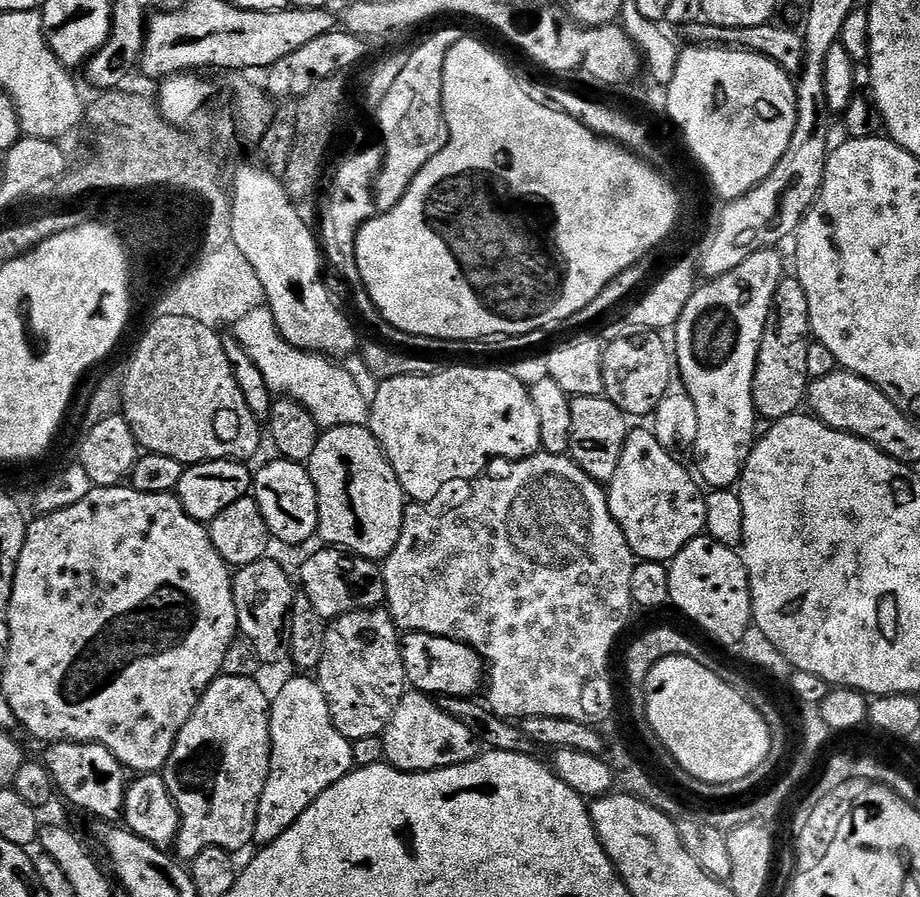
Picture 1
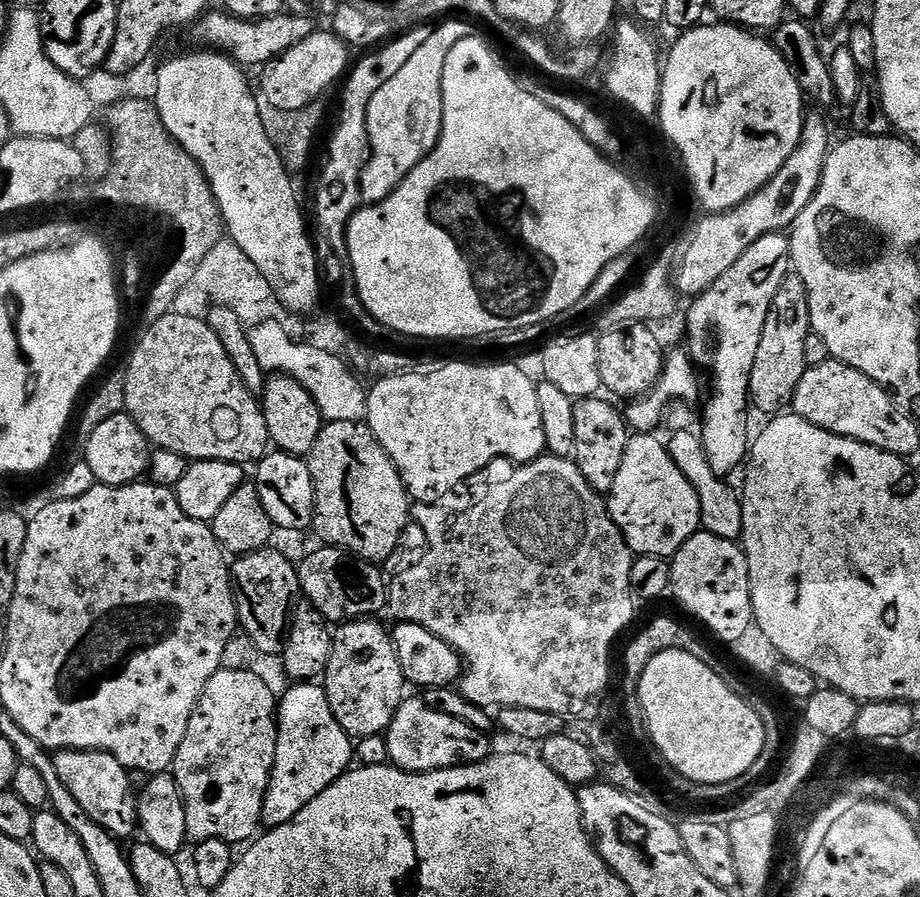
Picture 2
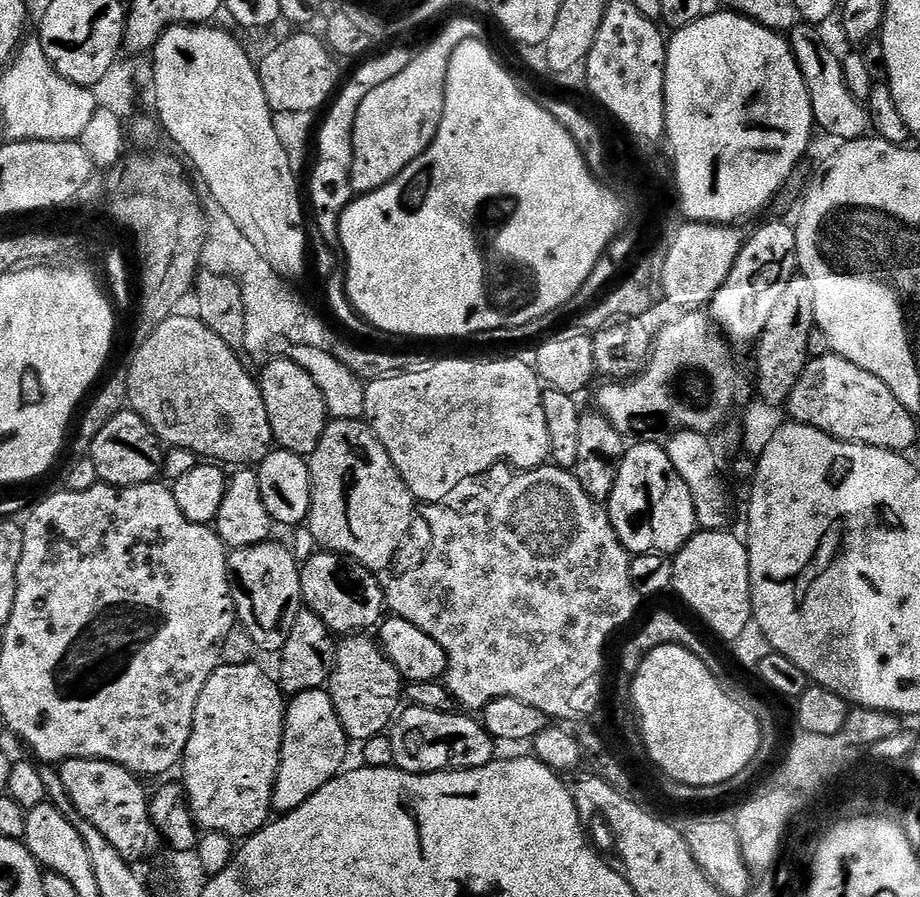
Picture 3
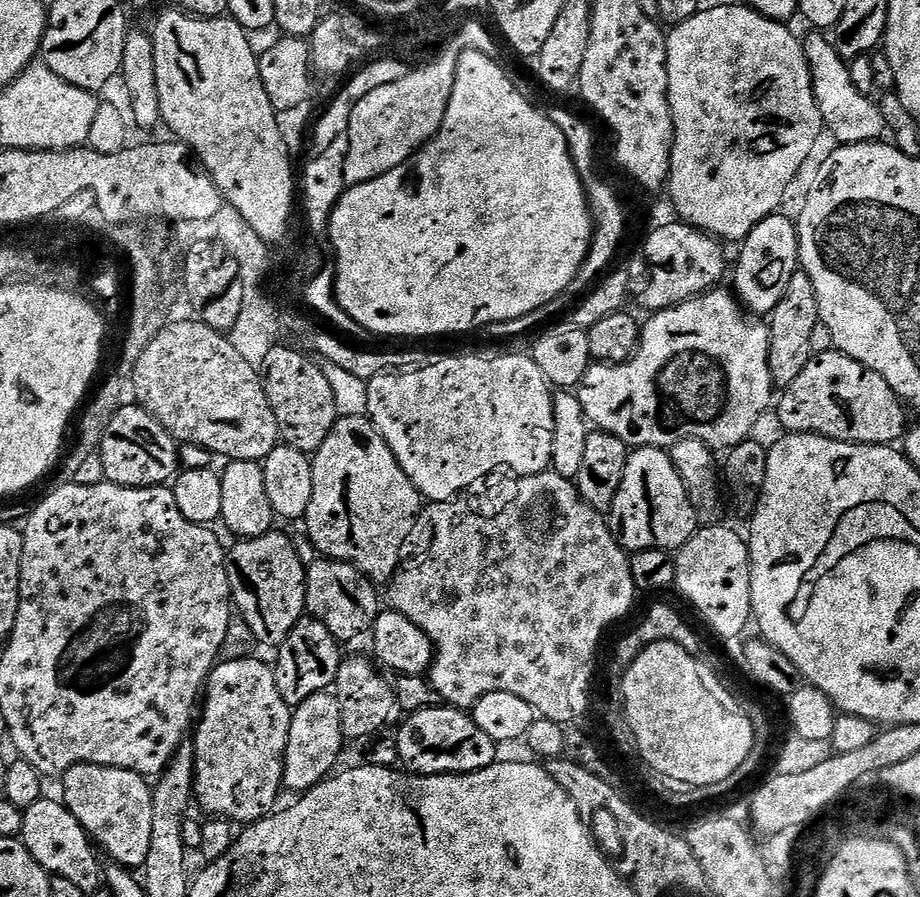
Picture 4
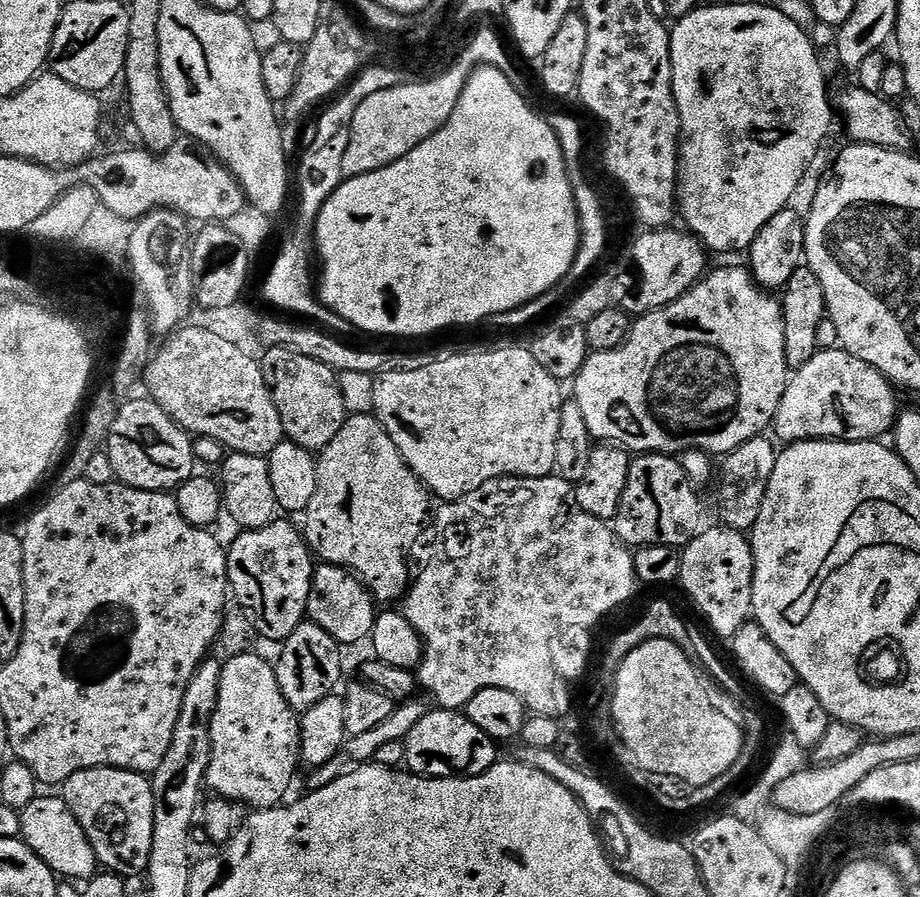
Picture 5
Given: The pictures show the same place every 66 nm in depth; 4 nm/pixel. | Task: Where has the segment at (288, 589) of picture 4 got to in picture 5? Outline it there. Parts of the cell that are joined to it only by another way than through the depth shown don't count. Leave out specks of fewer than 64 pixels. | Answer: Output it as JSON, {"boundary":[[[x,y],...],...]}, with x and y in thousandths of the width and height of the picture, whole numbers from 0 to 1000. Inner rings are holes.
{"boundary":[[[302,577],[297,584],[284,589],[271,589],[260,594],[261,599],[251,608],[247,608],[248,616],[248,653],[255,672],[267,679],[278,693],[278,703],[284,710],[291,713],[308,716],[325,696],[332,695],[341,637],[340,616],[337,614],[334,602],[330,601],[327,590],[312,584],[312,579]]]}

